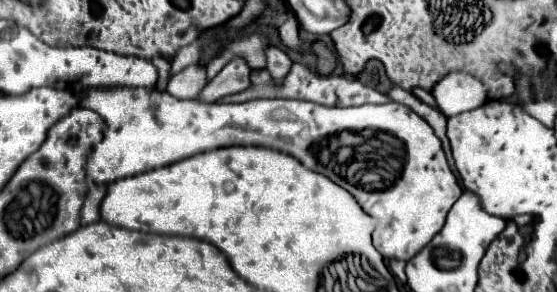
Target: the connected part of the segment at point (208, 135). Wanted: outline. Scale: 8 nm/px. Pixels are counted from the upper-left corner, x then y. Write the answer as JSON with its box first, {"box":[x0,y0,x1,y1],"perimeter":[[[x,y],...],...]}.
{"box":[80,87,462,261],"perimeter":[[[114,87],[114,89],[88,89],[80,95],[80,107],[92,109],[104,115],[106,131],[104,139],[94,145],[88,155],[88,179],[90,183],[112,183],[130,175],[146,173],[180,159],[192,157],[196,153],[212,151],[230,145],[260,145],[272,147],[282,153],[296,157],[304,167],[330,177],[336,185],[344,187],[356,197],[360,207],[376,221],[372,233],[374,247],[386,259],[410,261],[422,247],[426,247],[432,237],[442,229],[446,213],[462,195],[454,173],[448,167],[446,155],[442,151],[440,139],[434,135],[432,127],[402,103],[386,105],[360,105],[360,107],[326,107],[312,101],[290,101],[290,99],[254,99],[248,103],[226,105],[226,103],[200,103],[200,101],[180,101],[160,93],[156,89],[144,87]]]}

